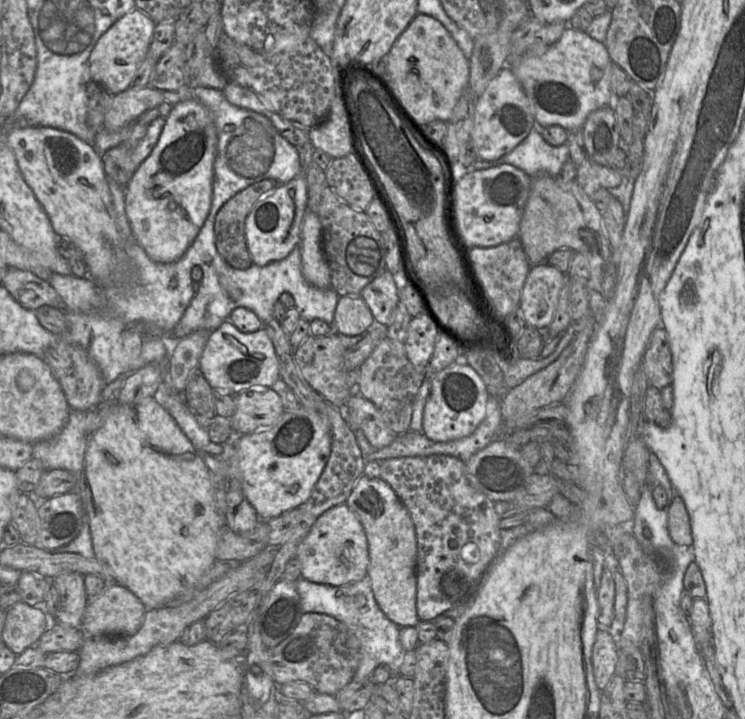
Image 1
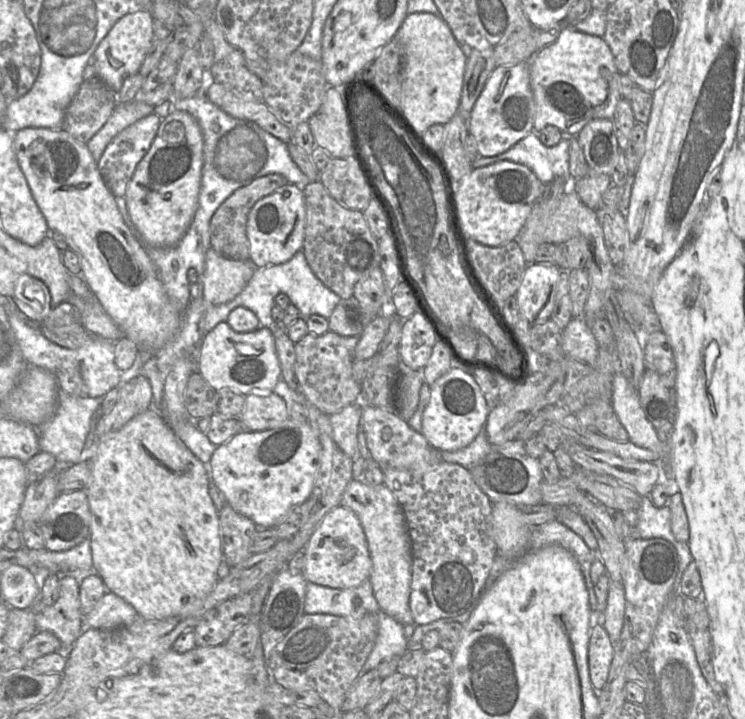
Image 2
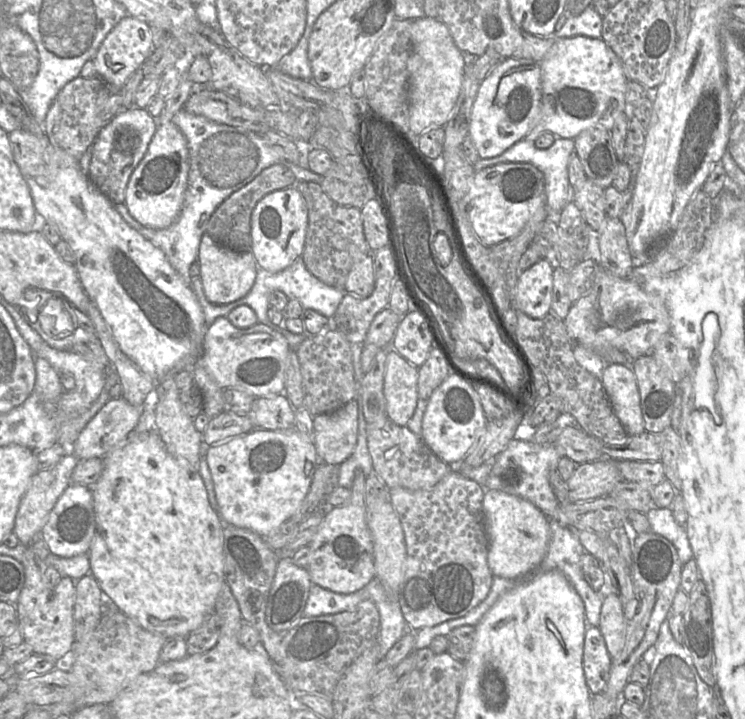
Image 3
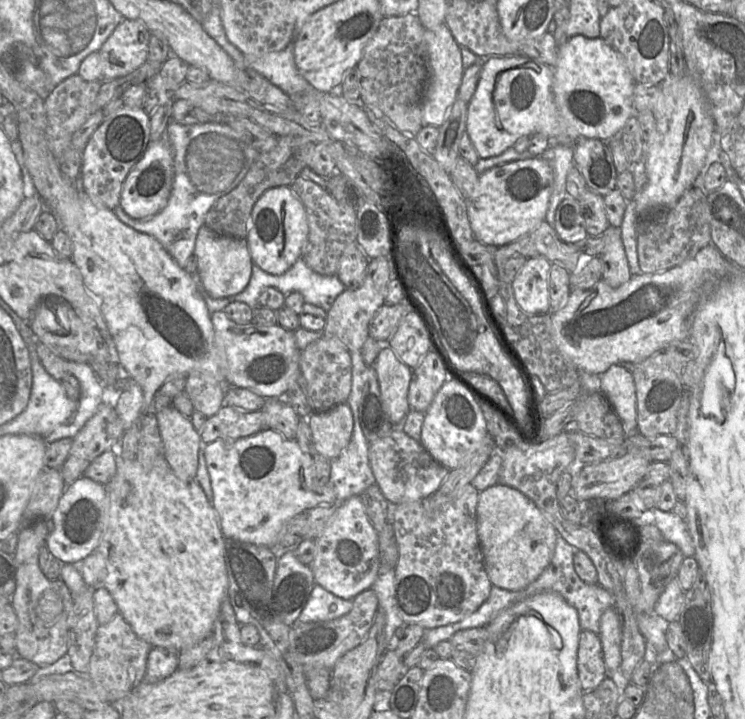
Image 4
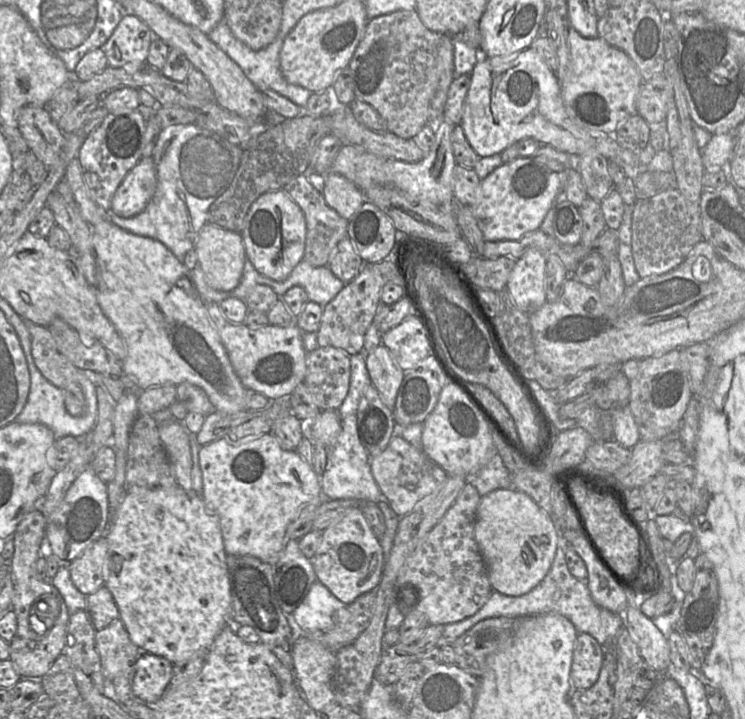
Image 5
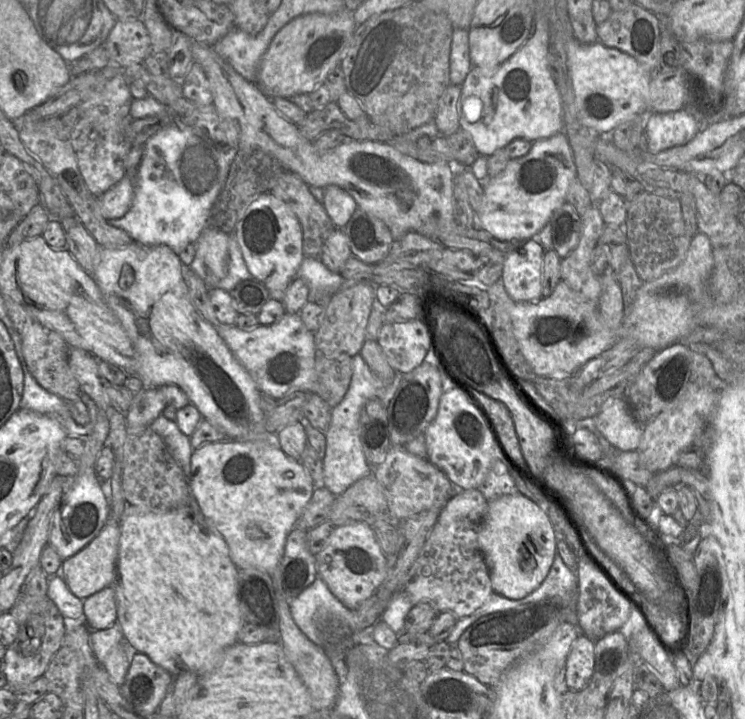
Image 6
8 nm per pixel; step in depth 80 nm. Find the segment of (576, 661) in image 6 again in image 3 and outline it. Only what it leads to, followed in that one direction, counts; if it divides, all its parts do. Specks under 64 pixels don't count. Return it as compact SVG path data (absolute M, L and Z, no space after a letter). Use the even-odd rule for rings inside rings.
M587 627L583 647L583 671L592 695L605 690L611 667L612 658L599 627Z

